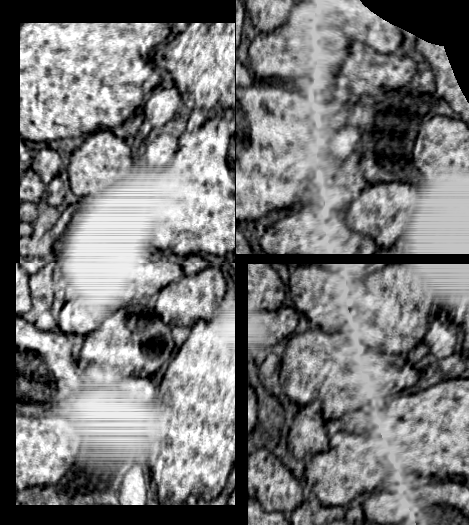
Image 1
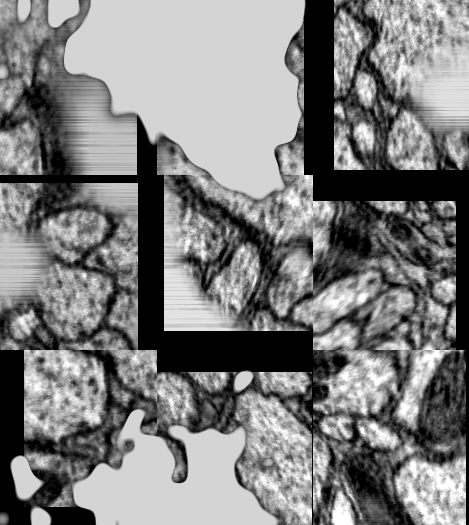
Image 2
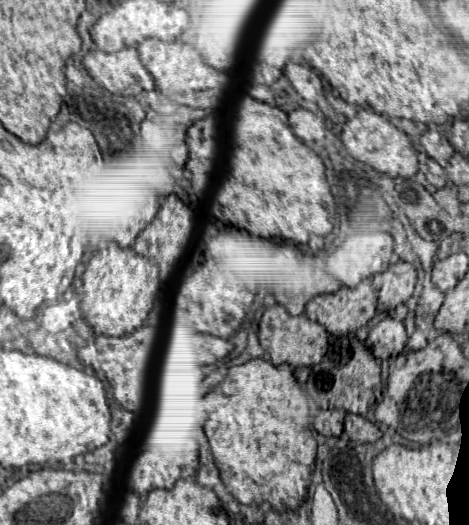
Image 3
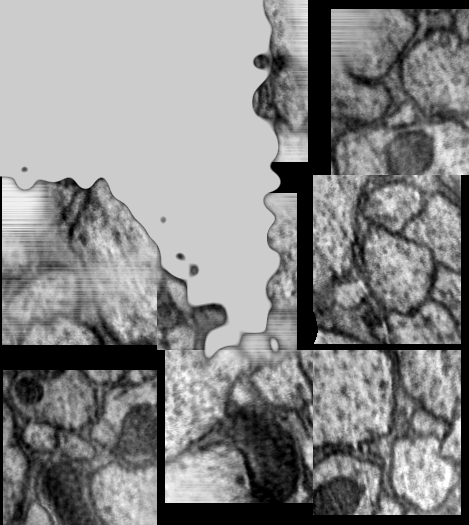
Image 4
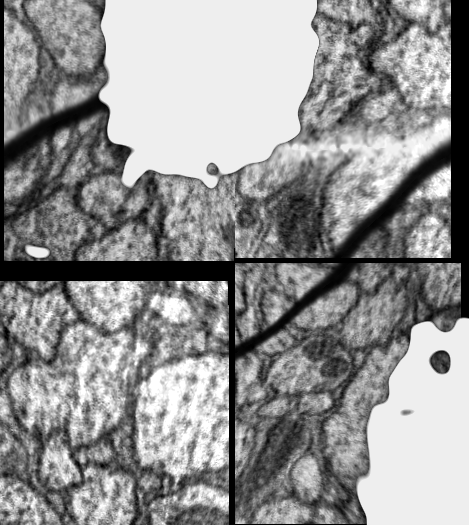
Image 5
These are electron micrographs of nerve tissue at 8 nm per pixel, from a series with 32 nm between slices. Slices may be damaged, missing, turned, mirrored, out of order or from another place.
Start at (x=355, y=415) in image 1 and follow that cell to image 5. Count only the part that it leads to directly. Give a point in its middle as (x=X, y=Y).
(x=103, y=452)

